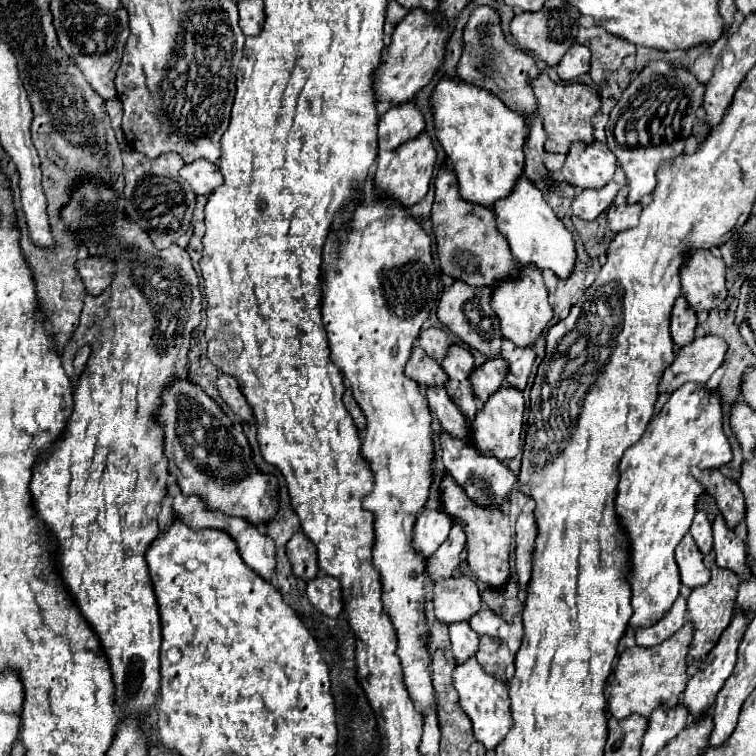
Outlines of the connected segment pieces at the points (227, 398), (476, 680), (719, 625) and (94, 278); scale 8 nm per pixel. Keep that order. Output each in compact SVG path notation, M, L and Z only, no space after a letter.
M220 372L218 374L218 392L222 396L222 400L228 404L228 408L242 420L242 422L250 422L252 420L252 408L248 406L246 398L242 396L238 382L234 376Z
M470 658L470 662L458 664L452 676L452 686L458 692L460 706L468 714L468 718L474 724L474 738L484 744L486 750L494 750L512 728L512 712L510 712L510 700L506 684L496 680L494 676L486 674L482 666L476 662L476 658Z
M714 552L704 556L704 564L710 568L712 578L710 578L708 584L694 588L690 592L690 596L688 596L688 616L690 616L690 622L694 626L694 640L692 640L690 648L688 648L688 656L692 660L702 660L714 648L714 644L720 638L720 634L730 624L732 612L734 612L734 594L736 594L738 584L740 584L740 578L734 572L716 566Z
M86 258L76 262L76 270L86 286L86 292L92 296L102 294L110 282L112 282L112 274L114 274L114 264L106 262L104 258Z

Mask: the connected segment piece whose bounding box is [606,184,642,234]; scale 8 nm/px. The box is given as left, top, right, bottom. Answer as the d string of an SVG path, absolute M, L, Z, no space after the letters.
M624 184L620 188L620 192L616 194L610 210L606 212L606 216L608 216L608 228L614 234L618 234L622 230L628 230L628 228L634 228L638 224L640 210L642 210L640 204L634 204L634 206L626 204L626 184Z

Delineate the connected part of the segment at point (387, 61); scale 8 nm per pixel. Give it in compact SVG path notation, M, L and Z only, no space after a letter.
M412 10L408 16L396 24L390 44L384 50L384 60L378 66L374 74L374 96L376 100L386 100L392 106L400 106L410 102L418 90L422 90L444 58L444 44L448 38L448 26L436 26L434 18L430 14L424 14L422 10Z

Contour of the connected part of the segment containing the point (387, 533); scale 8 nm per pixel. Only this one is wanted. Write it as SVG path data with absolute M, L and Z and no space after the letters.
M372 184L364 188L360 194L360 204L352 214L348 236L344 244L336 244L336 236L332 234L328 238L326 250L324 250L324 274L322 274L322 318L324 328L328 332L330 342L330 358L332 362L342 370L344 378L352 386L354 400L362 408L368 428L366 438L362 444L362 454L370 462L370 468L374 470L374 490L370 496L366 496L364 504L366 510L372 510L376 516L376 544L374 544L374 566L380 572L382 580L382 604L386 614L392 620L392 626L396 630L398 648L396 656L402 662L404 682L414 702L424 706L426 702L434 702L434 688L432 678L428 672L430 654L426 652L426 640L428 640L428 628L424 618L424 586L430 582L430 578L424 576L424 564L418 554L414 556L414 550L410 546L410 534L412 526L418 518L418 514L424 510L428 488L432 482L432 416L426 398L420 394L418 382L408 378L404 374L404 364L412 354L412 344L420 334L420 328L424 320L428 318L430 310L438 304L440 296L440 272L436 270L432 262L430 252L430 238L422 230L418 222L414 222L402 206L396 202L380 202L378 196L372 190Z

